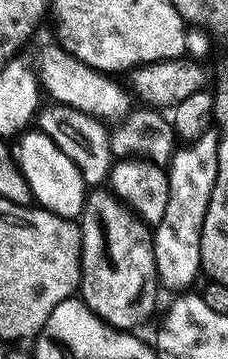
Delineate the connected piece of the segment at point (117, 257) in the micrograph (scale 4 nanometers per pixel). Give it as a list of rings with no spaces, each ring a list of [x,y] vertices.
[[[96,187],[87,194],[87,201],[84,203],[83,213],[78,218],[80,227],[80,288],[78,296],[81,301],[86,303],[86,307],[90,307],[90,311],[94,311],[94,315],[107,325],[112,325],[115,329],[123,331],[139,330],[139,325],[144,325],[152,317],[152,312],[156,309],[156,289],[158,290],[158,278],[156,275],[156,260],[154,259],[154,251],[152,250],[152,234],[153,230],[148,228],[123,202],[117,200],[115,193],[104,187]]]

